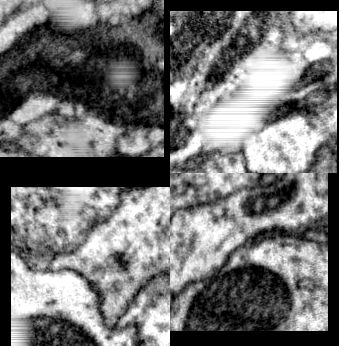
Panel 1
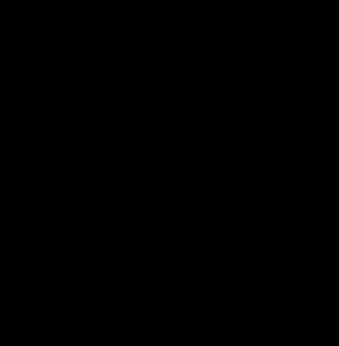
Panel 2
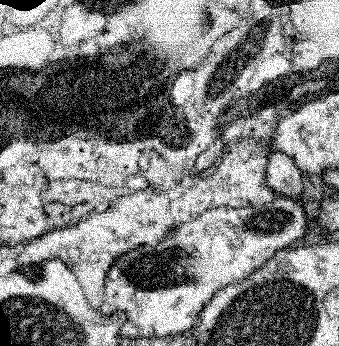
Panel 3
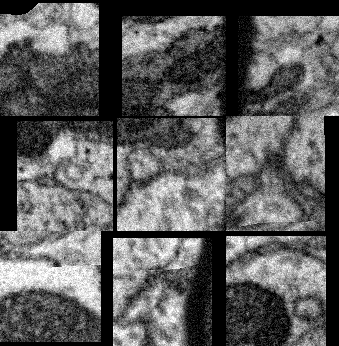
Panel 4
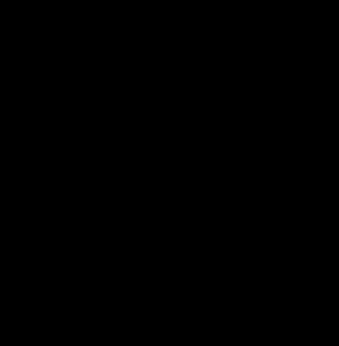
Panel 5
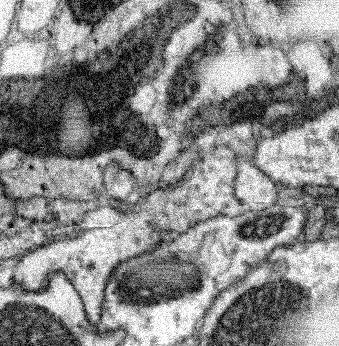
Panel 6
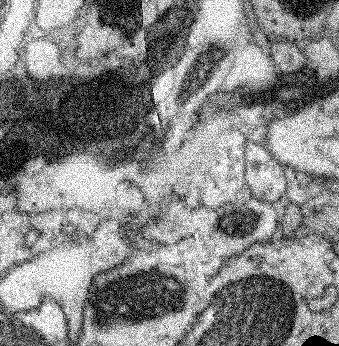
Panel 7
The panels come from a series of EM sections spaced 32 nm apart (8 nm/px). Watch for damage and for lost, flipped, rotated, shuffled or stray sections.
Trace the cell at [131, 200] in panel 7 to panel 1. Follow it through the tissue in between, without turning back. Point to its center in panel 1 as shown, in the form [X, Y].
[134, 145]

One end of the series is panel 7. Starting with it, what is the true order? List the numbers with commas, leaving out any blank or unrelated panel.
7, 6, 3, 4, 1

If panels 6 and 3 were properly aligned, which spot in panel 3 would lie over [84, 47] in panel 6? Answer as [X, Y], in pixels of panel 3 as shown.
[95, 42]

